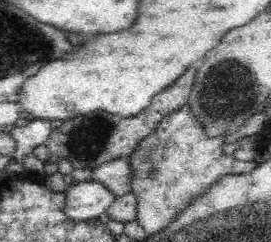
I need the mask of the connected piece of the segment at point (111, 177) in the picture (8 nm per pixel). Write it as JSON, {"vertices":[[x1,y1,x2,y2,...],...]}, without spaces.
{"vertices":[[121,157,96,167,92,172,92,178,88,181,104,184,115,197,124,196,130,192,132,186,129,158]]}

